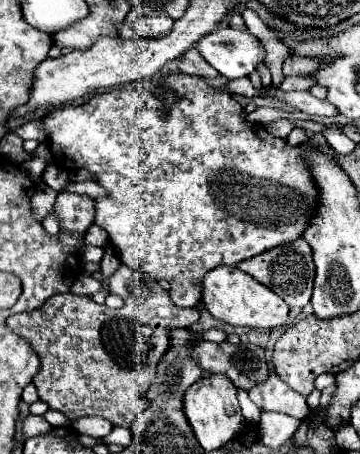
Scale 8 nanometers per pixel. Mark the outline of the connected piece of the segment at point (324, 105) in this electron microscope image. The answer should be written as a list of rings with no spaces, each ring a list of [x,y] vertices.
[[[271,89],[269,97],[281,101],[281,103],[287,103],[303,113],[309,113],[309,115],[323,115],[323,117],[335,117],[337,111],[335,107],[331,107],[331,103],[321,101],[321,99],[315,99],[309,91],[281,91],[281,89]]]

